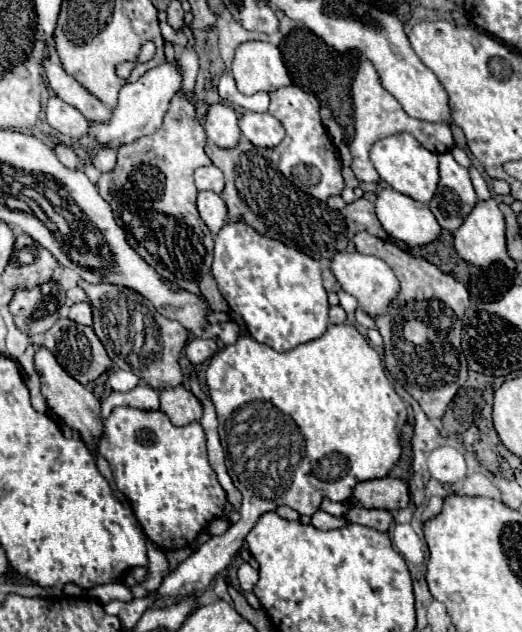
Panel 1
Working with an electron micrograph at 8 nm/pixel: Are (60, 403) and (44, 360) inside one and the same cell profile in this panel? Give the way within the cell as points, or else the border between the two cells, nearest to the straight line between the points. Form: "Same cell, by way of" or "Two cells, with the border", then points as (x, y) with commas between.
Same cell, by way of (53, 382)

